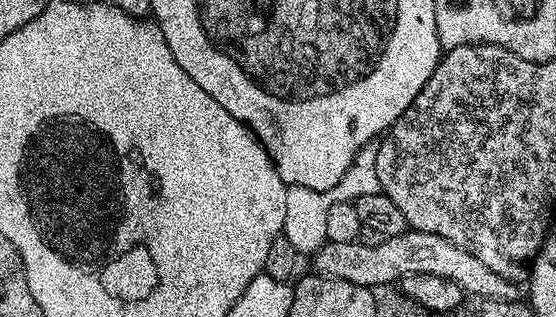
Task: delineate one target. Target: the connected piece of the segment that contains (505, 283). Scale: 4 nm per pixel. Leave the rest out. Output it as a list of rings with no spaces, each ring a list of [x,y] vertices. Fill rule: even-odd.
[[[407,230],[400,235],[386,237],[378,246],[364,246],[358,241],[350,243],[332,243],[327,241],[317,253],[312,262],[320,262],[323,272],[332,272],[332,277],[340,278],[356,285],[380,288],[386,284],[399,283],[410,274],[437,274],[440,278],[452,278],[463,290],[470,292],[482,300],[516,300],[519,299],[519,285],[508,278],[500,278],[496,270],[484,266],[476,254],[468,254],[456,242],[448,242],[448,238],[440,238],[440,234],[428,234]],[[330,262],[330,268],[326,268]]]

